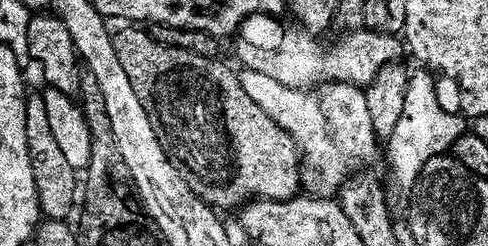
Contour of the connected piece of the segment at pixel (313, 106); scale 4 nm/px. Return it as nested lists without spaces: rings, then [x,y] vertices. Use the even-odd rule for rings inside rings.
[[[249,68],[240,69],[237,75],[243,92],[295,140],[304,165],[306,162],[308,166],[302,167],[299,172],[300,185],[308,195],[334,197],[351,171],[357,168],[352,166],[369,162],[376,156],[379,139],[372,127],[370,109],[367,108],[362,87],[330,82],[299,90]],[[317,134],[317,140],[313,142],[313,136]]]

